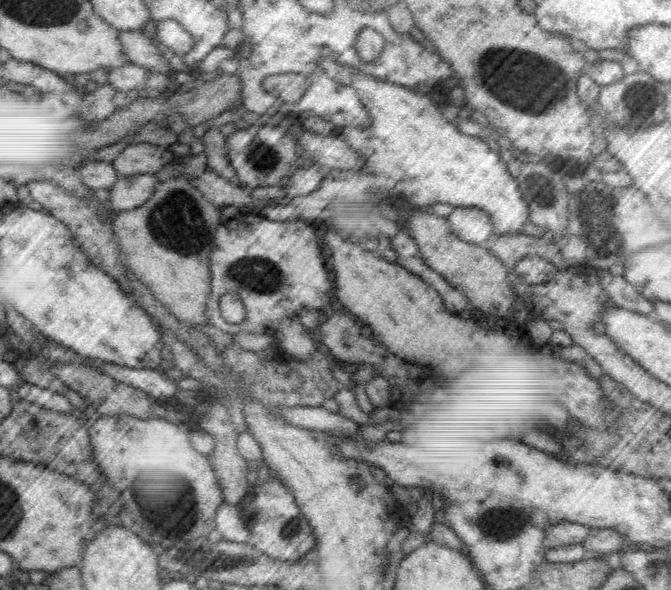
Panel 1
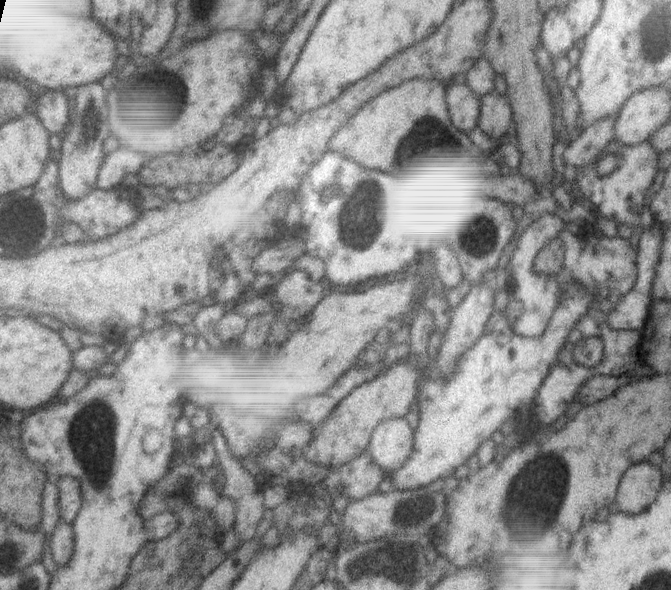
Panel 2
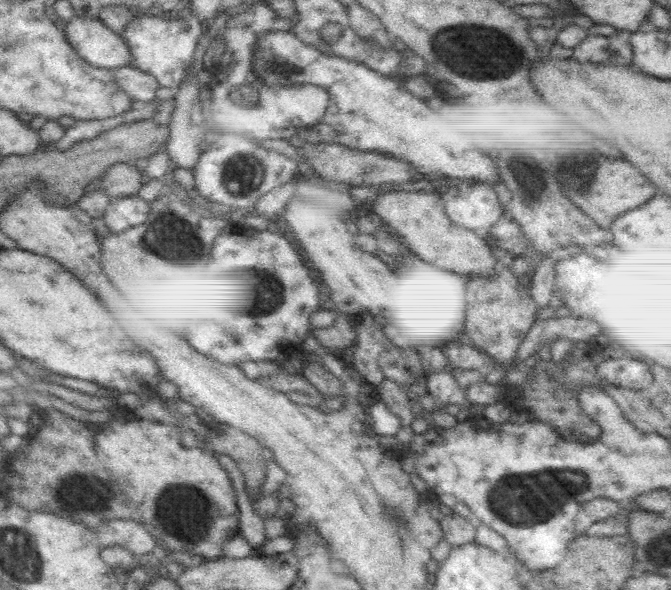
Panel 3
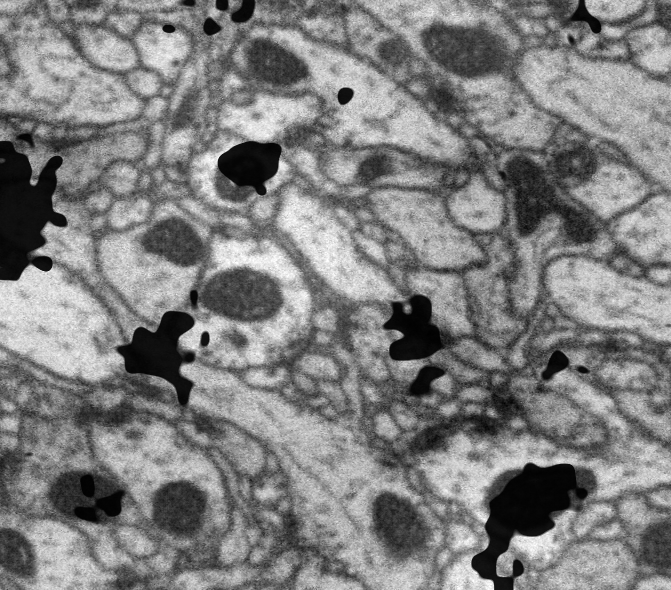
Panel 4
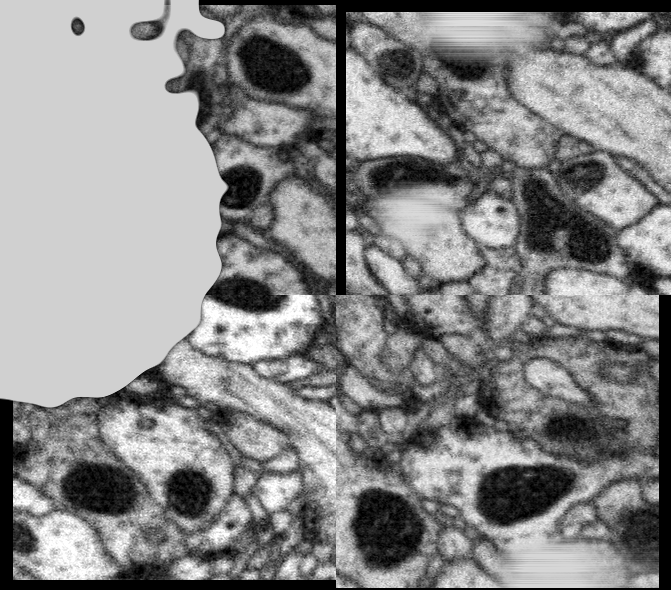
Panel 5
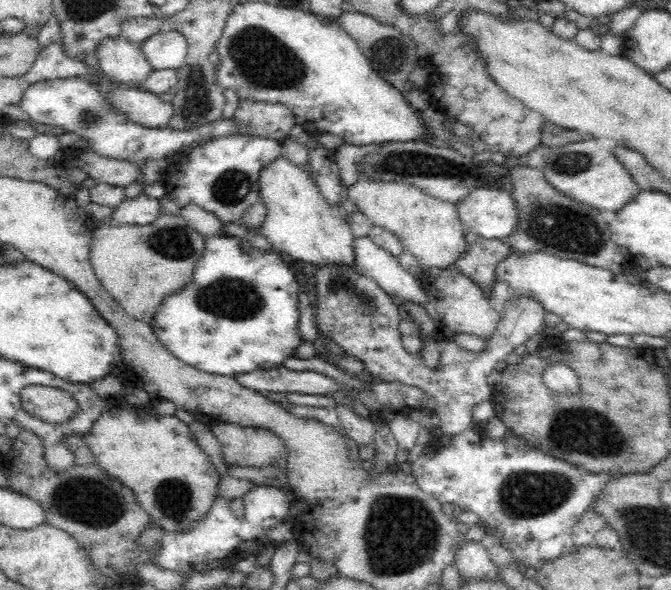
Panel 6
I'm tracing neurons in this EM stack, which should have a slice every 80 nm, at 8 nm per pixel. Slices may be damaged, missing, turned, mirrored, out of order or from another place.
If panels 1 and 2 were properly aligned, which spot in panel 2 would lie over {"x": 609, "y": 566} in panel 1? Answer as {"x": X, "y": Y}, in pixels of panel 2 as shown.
{"x": 37, "y": 538}

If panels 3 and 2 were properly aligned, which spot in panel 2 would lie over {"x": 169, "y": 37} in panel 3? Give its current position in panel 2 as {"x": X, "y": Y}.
{"x": 625, "y": 193}

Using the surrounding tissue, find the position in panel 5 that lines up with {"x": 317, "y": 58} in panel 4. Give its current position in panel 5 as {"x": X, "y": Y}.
{"x": 320, "y": 63}

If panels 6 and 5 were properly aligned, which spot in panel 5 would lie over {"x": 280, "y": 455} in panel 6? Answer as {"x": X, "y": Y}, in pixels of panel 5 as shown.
{"x": 293, "y": 445}

